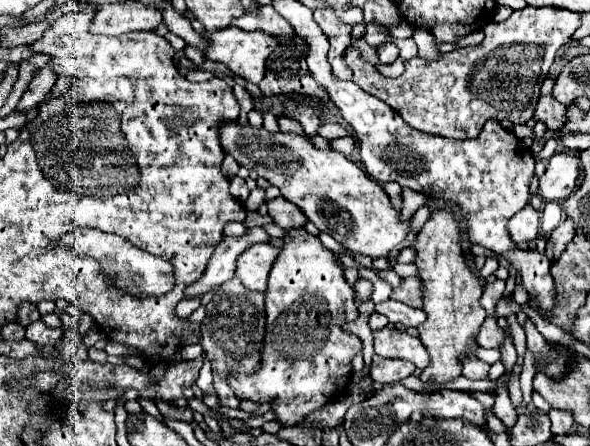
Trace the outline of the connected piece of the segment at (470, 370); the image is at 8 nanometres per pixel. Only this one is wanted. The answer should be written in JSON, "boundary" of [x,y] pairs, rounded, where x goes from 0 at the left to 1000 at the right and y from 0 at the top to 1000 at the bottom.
{"boundary":[[[785,796],[781,823],[785,823],[785,841],[795,845],[795,850],[825,850],[829,814],[822,814],[822,809],[815,809],[802,796]]]}

